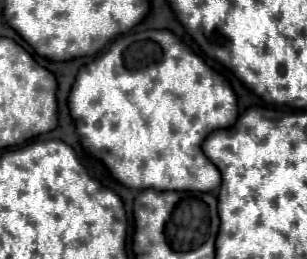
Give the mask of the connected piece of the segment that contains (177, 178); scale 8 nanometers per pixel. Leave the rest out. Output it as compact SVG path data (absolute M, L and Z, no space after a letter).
M144 30L144 32L136 32L136 34L124 34L122 38L116 38L110 48L100 54L98 58L94 58L92 62L88 62L86 66L82 66L78 70L78 76L72 84L72 90L70 90L70 96L68 96L68 110L70 110L70 116L76 124L76 134L80 136L80 144L84 148L84 152L88 156L92 156L94 160L102 162L104 168L110 172L110 176L120 182L122 186L126 188L132 188L132 190L146 190L146 188L154 188L154 190L180 190L180 192L212 192L220 186L220 172L218 168L204 156L200 144L202 140L218 130L218 128L230 128L234 122L236 122L236 116L238 116L238 108L236 108L236 96L230 88L230 84L218 74L214 72L200 56L196 56L190 48L186 48L172 32L168 30Z

